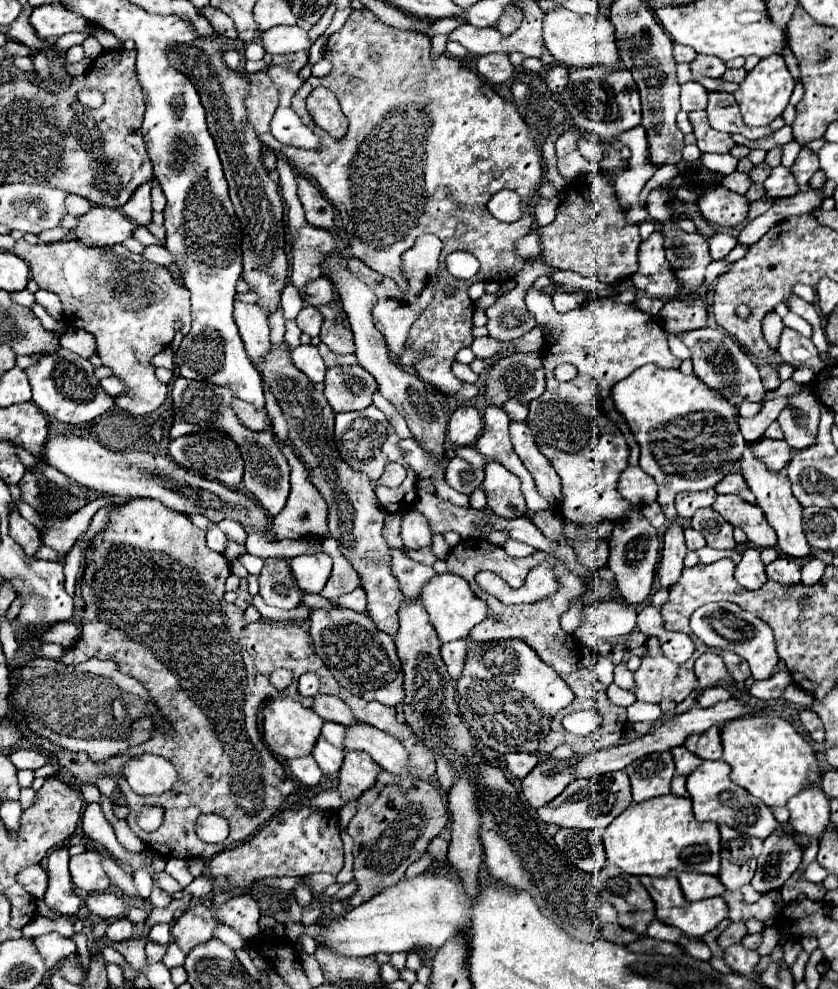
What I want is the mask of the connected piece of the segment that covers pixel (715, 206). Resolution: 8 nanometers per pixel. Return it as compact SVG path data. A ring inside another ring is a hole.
M722 186L704 188L698 208L708 222L718 224L718 226L726 226L726 228L738 226L748 216L746 198L736 192L726 190Z

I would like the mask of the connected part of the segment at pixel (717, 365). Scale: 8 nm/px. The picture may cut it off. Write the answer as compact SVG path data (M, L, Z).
M700 328L692 332L684 332L680 340L692 350L694 374L708 386L712 392L720 392L732 406L740 406L744 400L762 402L764 400L764 386L758 374L758 368L748 358L748 354L736 344L732 336L718 328Z

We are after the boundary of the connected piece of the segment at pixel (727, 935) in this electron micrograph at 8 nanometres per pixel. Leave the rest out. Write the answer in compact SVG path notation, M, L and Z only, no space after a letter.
M732 922L732 924L720 934L718 944L720 944L722 948L728 948L728 946L740 942L744 936L746 936L746 922Z

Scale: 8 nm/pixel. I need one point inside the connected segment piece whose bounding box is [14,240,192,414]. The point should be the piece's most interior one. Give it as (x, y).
(130, 305)

